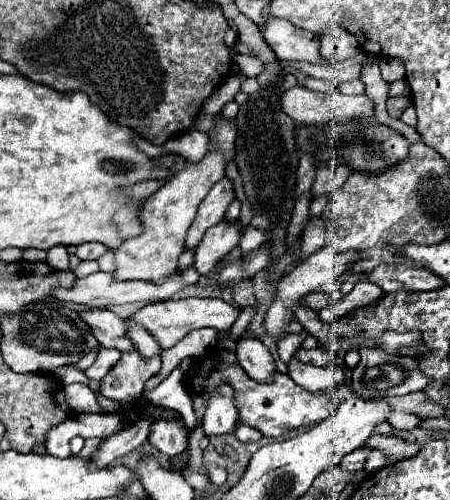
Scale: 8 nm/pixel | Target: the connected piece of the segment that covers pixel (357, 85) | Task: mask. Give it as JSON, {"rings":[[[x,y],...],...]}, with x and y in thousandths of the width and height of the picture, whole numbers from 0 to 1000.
{"rings":[[[787,158],[787,162],[747,166],[742,178],[747,182],[760,182],[760,186],[773,186],[773,190],[791,190],[791,186],[809,186],[809,166],[800,158]]]}

